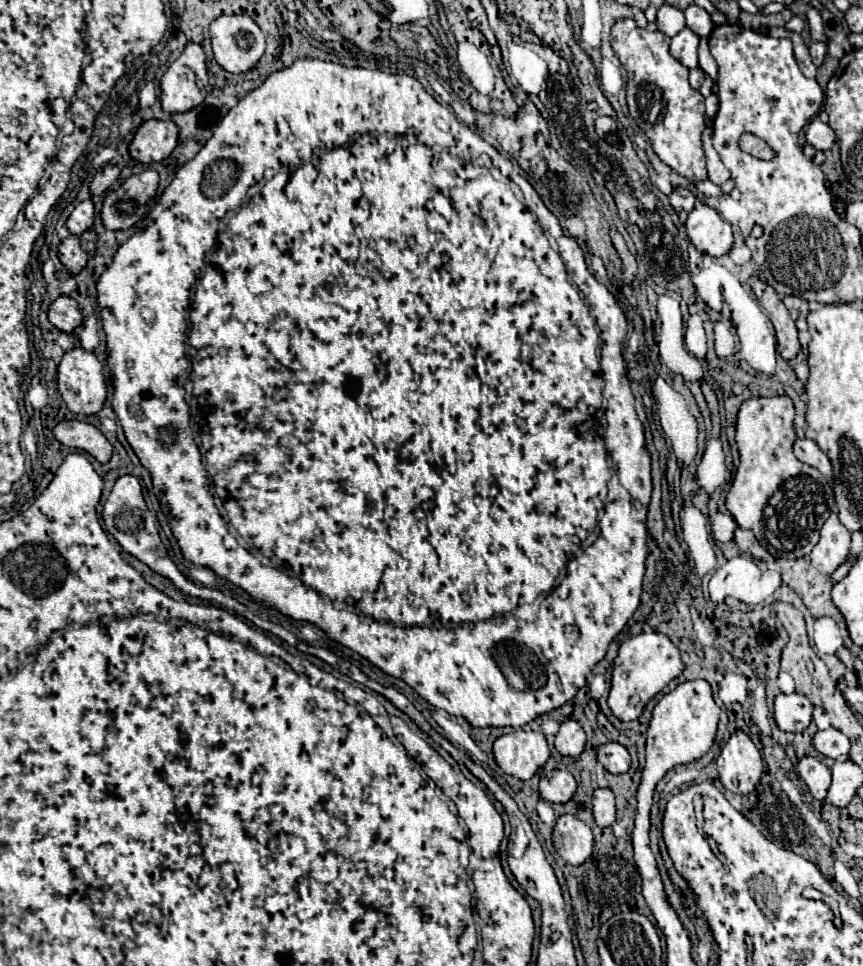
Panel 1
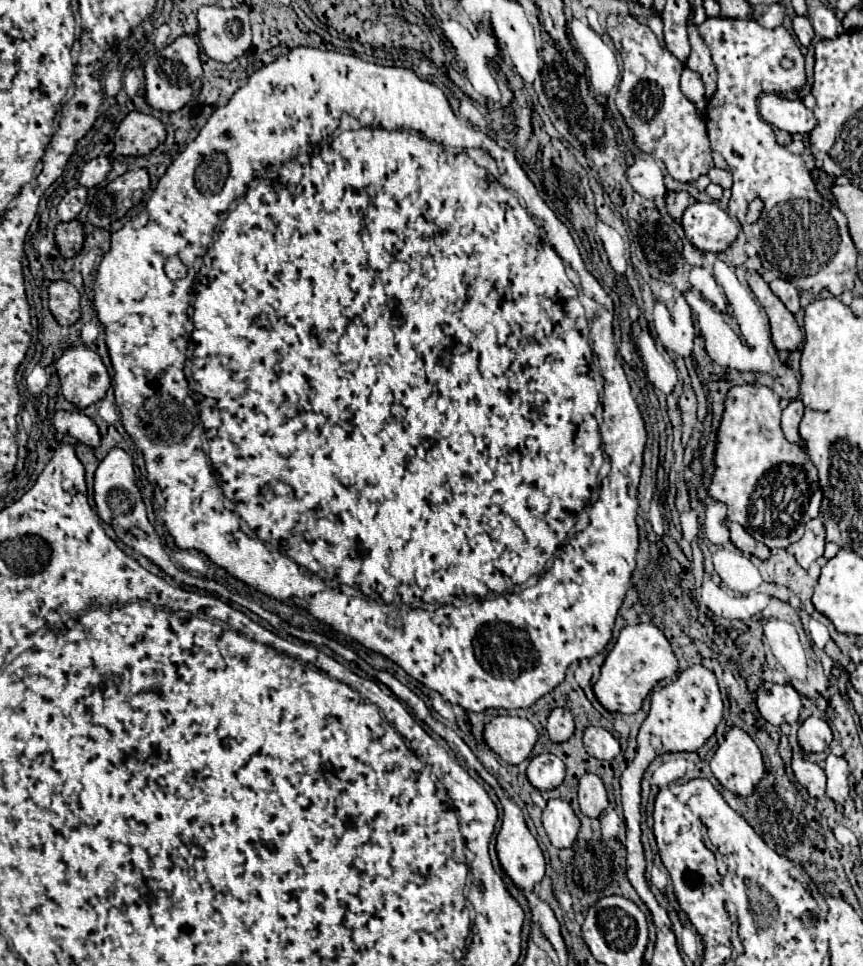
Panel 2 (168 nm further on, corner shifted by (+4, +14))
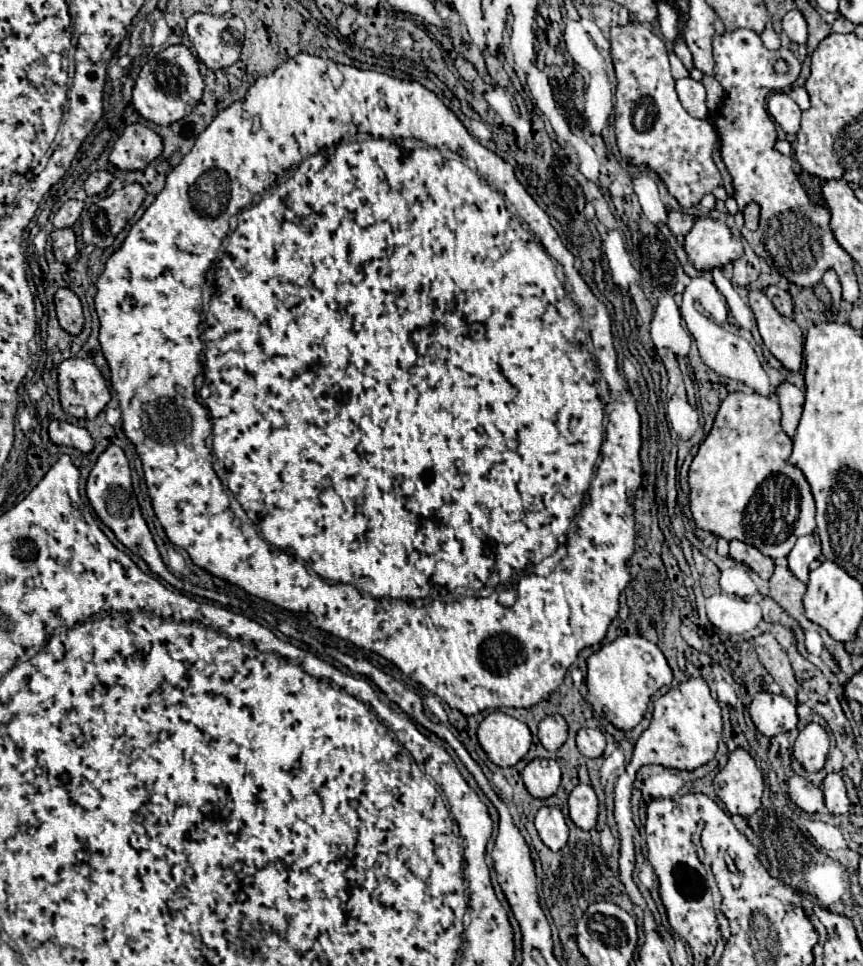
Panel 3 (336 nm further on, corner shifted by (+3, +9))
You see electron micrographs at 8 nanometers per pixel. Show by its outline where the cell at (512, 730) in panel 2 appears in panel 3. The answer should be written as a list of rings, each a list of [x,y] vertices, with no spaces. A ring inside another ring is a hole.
[[[493,711],[481,721],[477,737],[487,757],[499,767],[517,765],[531,745],[529,727],[501,711]]]

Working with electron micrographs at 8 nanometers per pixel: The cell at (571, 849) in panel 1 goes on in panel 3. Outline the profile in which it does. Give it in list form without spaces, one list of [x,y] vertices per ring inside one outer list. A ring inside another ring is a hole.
[[[543,807],[535,815],[535,829],[541,841],[551,849],[559,851],[567,843],[569,829],[565,825],[565,817],[557,807]]]

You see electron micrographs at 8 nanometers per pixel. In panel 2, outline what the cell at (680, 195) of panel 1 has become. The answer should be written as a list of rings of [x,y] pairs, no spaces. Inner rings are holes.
[[[668,192],[666,194],[666,210],[676,222],[682,220],[682,212],[686,210],[688,204],[690,204],[688,192]]]

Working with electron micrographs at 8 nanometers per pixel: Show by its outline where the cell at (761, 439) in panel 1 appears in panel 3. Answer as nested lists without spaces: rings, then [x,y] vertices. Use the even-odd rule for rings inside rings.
[[[729,393],[717,411],[711,433],[701,443],[689,467],[689,497],[695,525],[717,537],[723,537],[725,541],[739,539],[747,545],[753,545],[771,559],[787,557],[801,535],[811,535],[815,531],[815,501],[811,487],[803,473],[787,463],[789,455],[791,439],[781,429],[779,403],[759,393]]]

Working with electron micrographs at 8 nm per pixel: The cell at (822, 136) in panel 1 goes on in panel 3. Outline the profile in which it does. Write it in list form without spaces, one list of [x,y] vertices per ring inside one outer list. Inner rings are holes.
[[[783,91],[773,93],[767,101],[769,107],[769,115],[775,119],[775,123],[779,123],[779,127],[785,133],[795,135],[799,131],[799,123],[801,123],[801,109],[797,107],[797,103]]]

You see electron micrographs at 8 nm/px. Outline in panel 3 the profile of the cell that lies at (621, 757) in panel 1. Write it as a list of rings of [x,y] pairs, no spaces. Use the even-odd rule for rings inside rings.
[[[579,729],[577,731],[577,749],[585,757],[601,757],[605,749],[605,735],[599,729]]]

